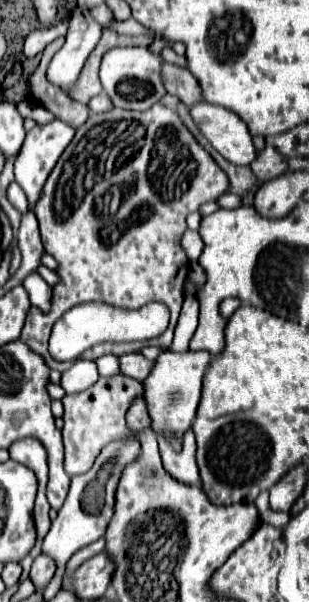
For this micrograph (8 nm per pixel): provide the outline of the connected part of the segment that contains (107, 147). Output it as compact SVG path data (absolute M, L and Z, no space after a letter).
M157 103L147 111L111 109L97 115L91 113L89 119L75 131L73 141L67 145L65 153L59 157L57 165L49 173L41 189L41 199L35 205L43 247L57 259L57 273L61 275L61 283L53 287L53 305L49 313L43 313L37 307L29 309L21 341L25 341L33 351L41 353L51 369L63 373L73 365L73 361L55 361L47 351L47 341L55 321L71 307L89 301L105 301L121 309L139 309L151 301L161 301L171 311L171 321L163 335L147 341L103 342L102 345L83 351L79 359L99 359L107 353L133 353L141 351L147 345L167 349L173 341L173 331L185 297L183 285L189 273L185 251L175 243L175 239L185 231L185 217L189 215L189 211L199 211L203 203L217 201L221 195L229 193L229 187L231 183L227 175L221 171L215 159L195 141L175 109Z

